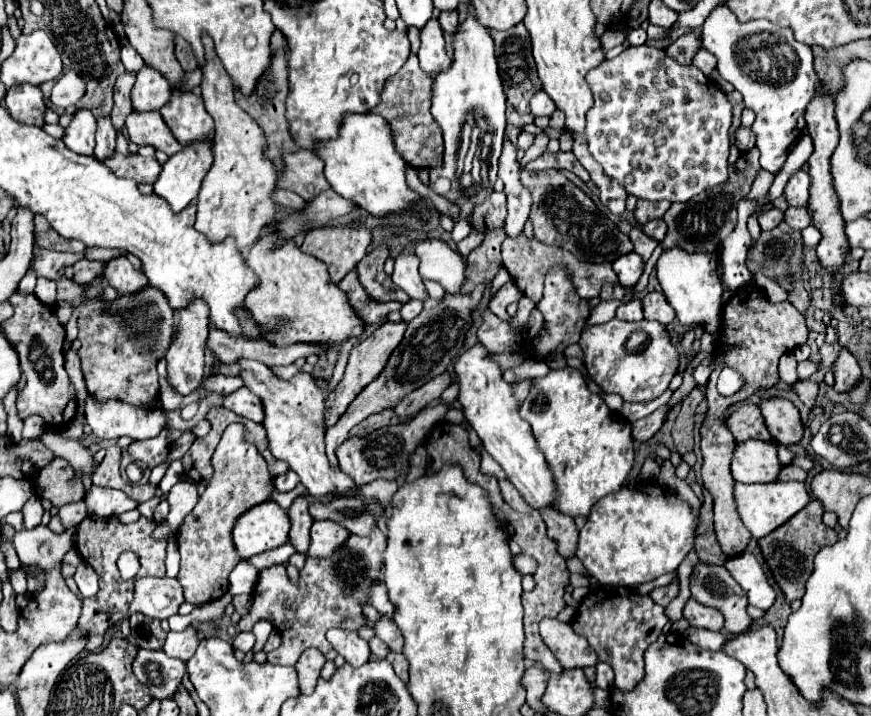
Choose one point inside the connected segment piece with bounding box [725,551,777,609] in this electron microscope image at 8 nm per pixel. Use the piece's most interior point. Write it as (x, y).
(746, 570)

